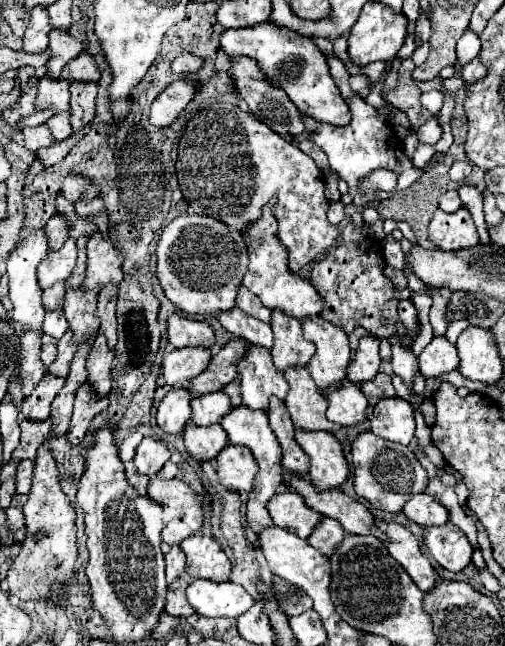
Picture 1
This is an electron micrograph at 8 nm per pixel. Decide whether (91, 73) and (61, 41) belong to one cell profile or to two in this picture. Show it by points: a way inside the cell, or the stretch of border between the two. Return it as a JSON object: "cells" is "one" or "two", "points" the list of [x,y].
{"cells":"two","points":[[61,77],[61,71],[68,65],[68,62],[71,62],[74,58],[76,58],[76,56],[79,56],[83,51],[85,51]]}

